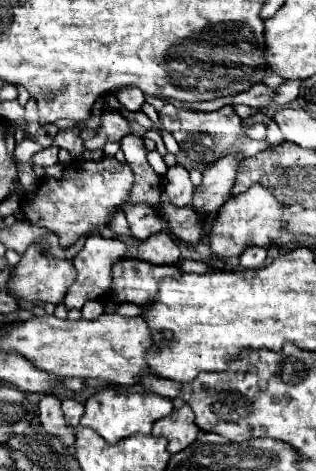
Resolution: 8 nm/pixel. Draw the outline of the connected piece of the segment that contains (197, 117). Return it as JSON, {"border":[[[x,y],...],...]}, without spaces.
{"border":[[[165,103],[163,109],[159,111],[159,121],[161,121],[161,129],[169,131],[175,137],[181,151],[185,151],[191,161],[203,165],[211,165],[213,161],[219,161],[223,155],[229,155],[233,141],[245,135],[245,123],[231,107],[221,107],[217,111],[205,113],[205,111],[181,109],[171,103]]]}

